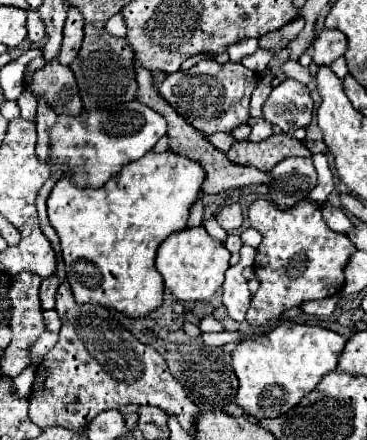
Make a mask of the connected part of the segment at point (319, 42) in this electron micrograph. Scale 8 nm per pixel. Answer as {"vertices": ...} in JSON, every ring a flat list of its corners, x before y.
{"vertices":[[321,30,315,36,313,42,313,62,319,66,329,66,333,60,337,60,339,56,343,56,347,52,347,36,339,30]]}

